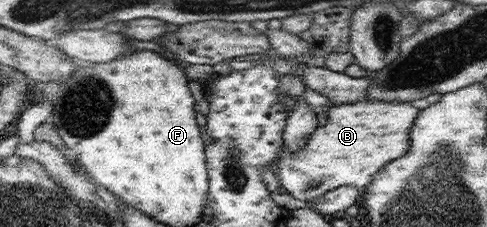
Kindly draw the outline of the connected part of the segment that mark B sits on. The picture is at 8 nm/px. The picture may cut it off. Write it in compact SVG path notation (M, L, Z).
M367 99L353 104L332 106L327 114L328 123L324 127L318 127L308 138L306 145L299 147L297 152L291 152L286 145L281 147L278 162L275 164L278 179L287 193L306 202L319 199L327 191L341 185L353 185L363 190L371 184L373 177L376 177L384 165L398 159L408 151L409 130L412 129L420 112L421 110L412 105L411 101L395 103Z

